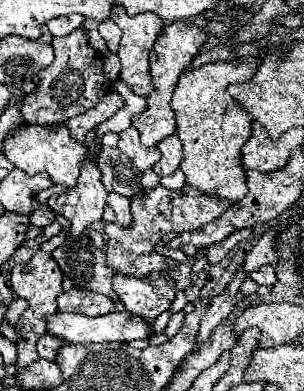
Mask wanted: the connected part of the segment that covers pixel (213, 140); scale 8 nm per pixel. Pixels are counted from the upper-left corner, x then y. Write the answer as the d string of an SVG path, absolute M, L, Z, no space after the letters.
M242 57L242 59L232 61L232 63L222 61L222 63L202 65L200 69L188 69L180 75L178 85L174 89L174 95L172 95L172 101L170 101L172 109L176 111L176 125L178 125L176 133L184 145L184 159L180 163L180 169L186 175L186 183L192 185L202 195L226 199L232 205L242 201L246 197L246 191L248 191L244 167L240 163L240 153L242 153L242 145L250 137L252 117L238 103L234 103L234 99L230 95L226 95L226 87L230 83L242 83L242 81L250 79L260 61L262 61L262 57L246 57L246 59Z

